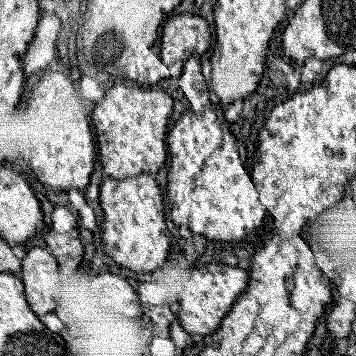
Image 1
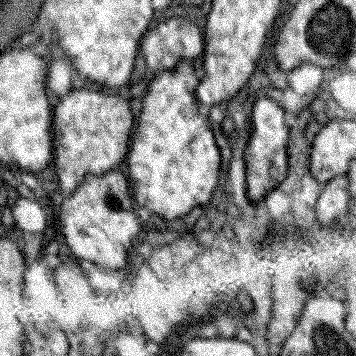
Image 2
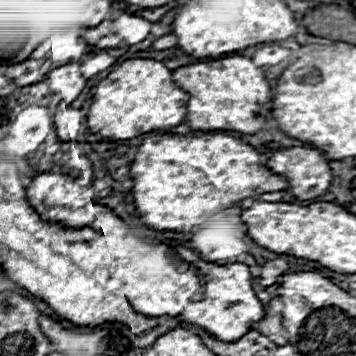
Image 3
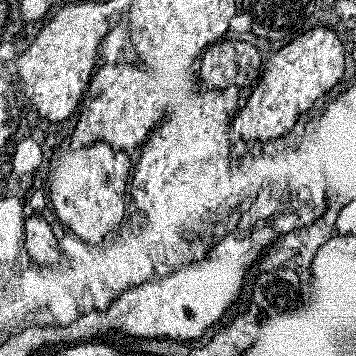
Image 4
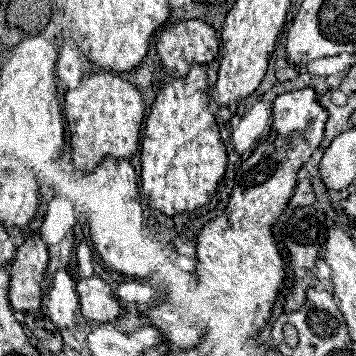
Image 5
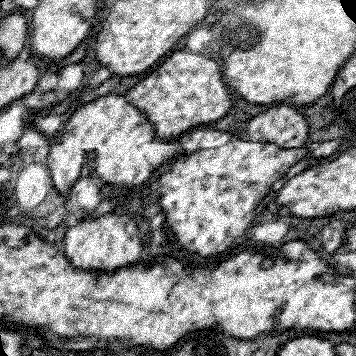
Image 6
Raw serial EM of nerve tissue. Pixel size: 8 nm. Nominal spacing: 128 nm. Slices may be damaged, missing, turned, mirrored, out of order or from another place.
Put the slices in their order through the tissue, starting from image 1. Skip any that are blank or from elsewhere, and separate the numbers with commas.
1, 6, 3, 5, 4, 2

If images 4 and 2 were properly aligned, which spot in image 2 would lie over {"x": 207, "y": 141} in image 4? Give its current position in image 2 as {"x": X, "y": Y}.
{"x": 187, "y": 124}

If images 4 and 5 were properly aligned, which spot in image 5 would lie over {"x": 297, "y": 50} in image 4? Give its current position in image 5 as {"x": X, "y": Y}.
{"x": 240, "y": 4}

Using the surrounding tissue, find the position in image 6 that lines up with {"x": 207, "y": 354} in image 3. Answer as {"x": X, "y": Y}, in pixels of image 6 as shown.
{"x": 311, "y": 335}

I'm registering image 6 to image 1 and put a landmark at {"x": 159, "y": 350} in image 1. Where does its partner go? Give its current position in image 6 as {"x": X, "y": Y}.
{"x": 41, "y": 227}

